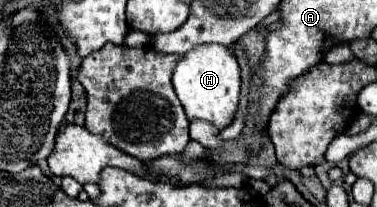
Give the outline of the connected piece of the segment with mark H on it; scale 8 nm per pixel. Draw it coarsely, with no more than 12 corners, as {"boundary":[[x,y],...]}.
{"boundary":[[197,45],[173,73],[189,121],[225,129],[239,109],[239,63]]}

